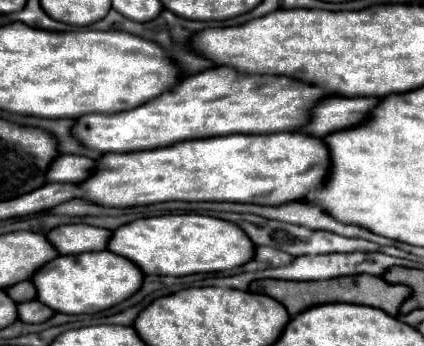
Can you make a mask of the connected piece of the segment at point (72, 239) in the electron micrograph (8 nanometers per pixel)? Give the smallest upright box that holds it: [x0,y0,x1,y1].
[45,224,111,254]

